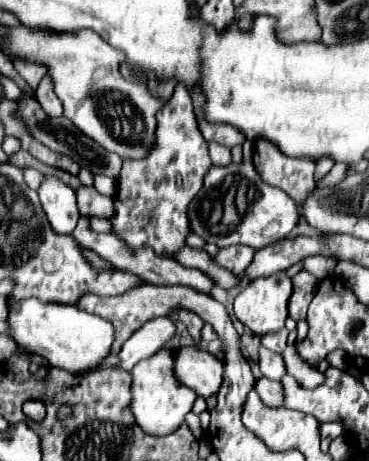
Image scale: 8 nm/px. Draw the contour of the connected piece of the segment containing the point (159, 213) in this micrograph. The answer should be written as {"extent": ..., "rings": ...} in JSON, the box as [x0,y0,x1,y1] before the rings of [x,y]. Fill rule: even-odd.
{"extent":[110,82,210,258],"rings":[[[178,82],[174,96],[158,112],[158,144],[154,152],[146,160],[124,160],[118,194],[114,196],[116,214],[110,218],[114,234],[130,248],[152,248],[158,256],[172,258],[184,246],[186,234],[190,234],[186,208],[202,188],[202,176],[210,166],[208,146],[198,132],[188,88]]]}

